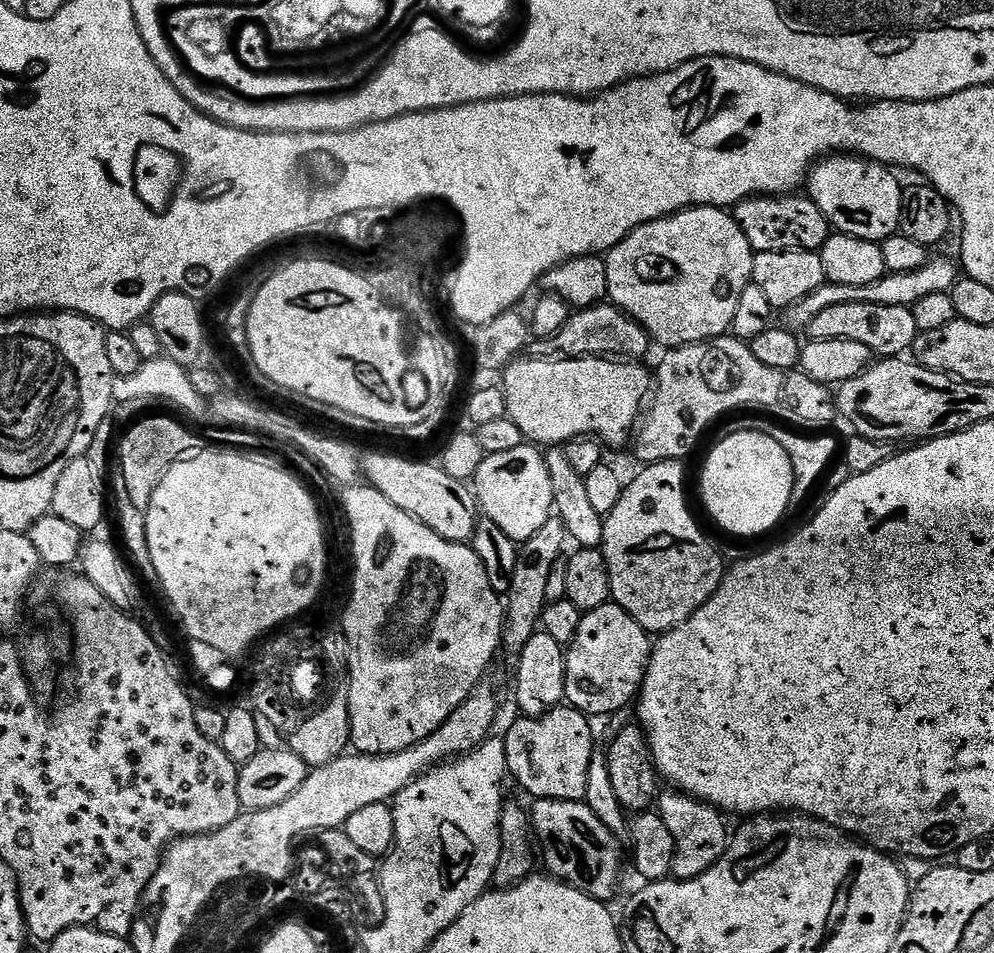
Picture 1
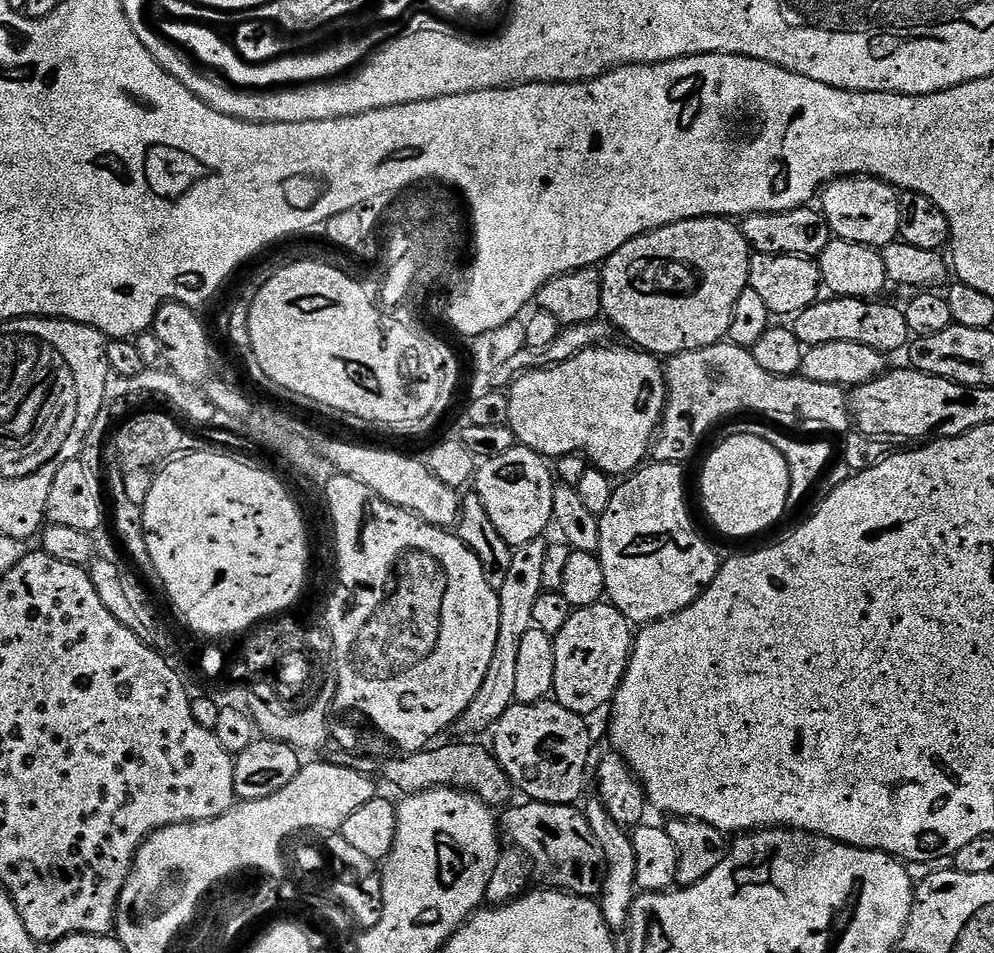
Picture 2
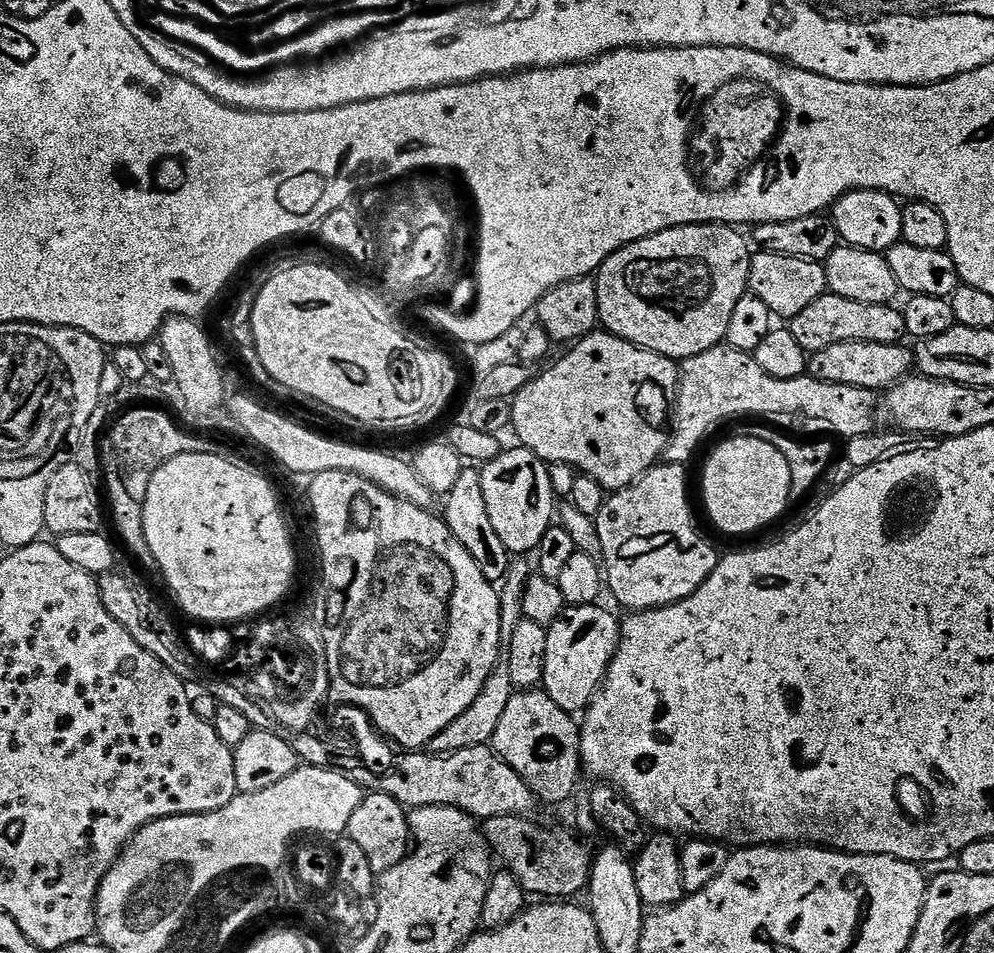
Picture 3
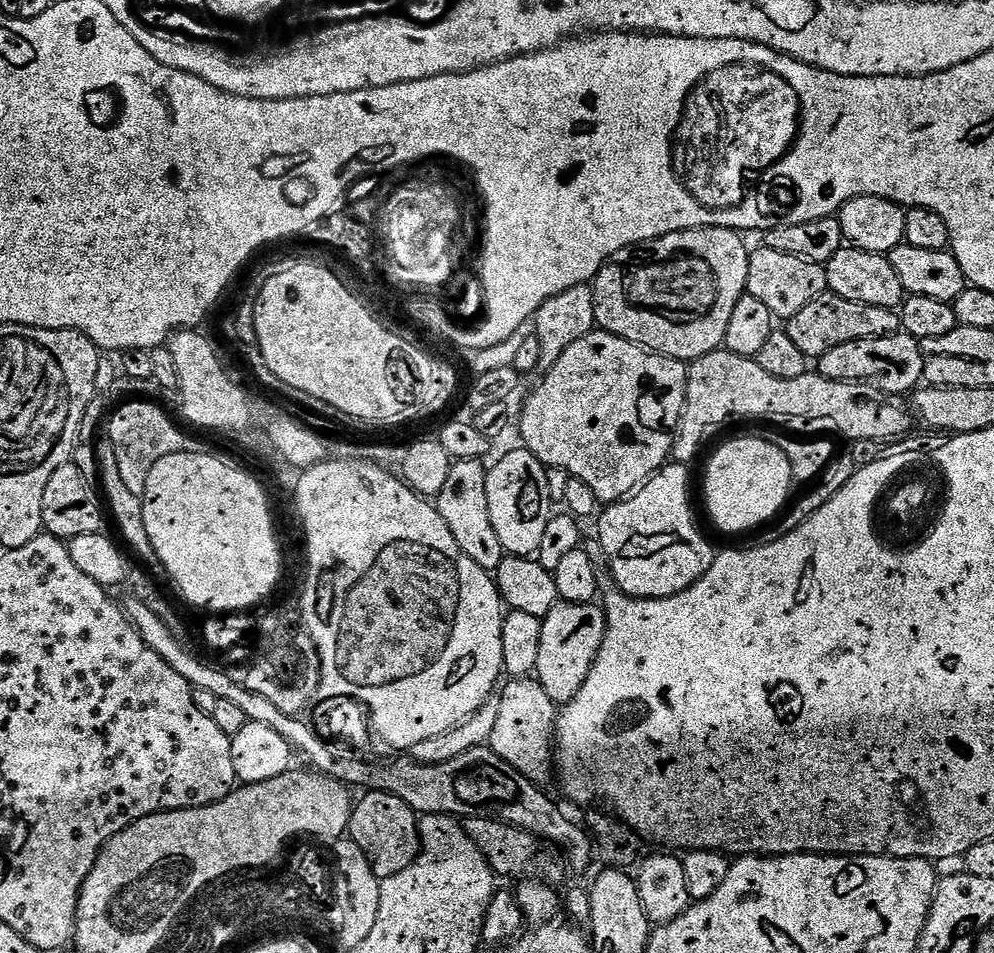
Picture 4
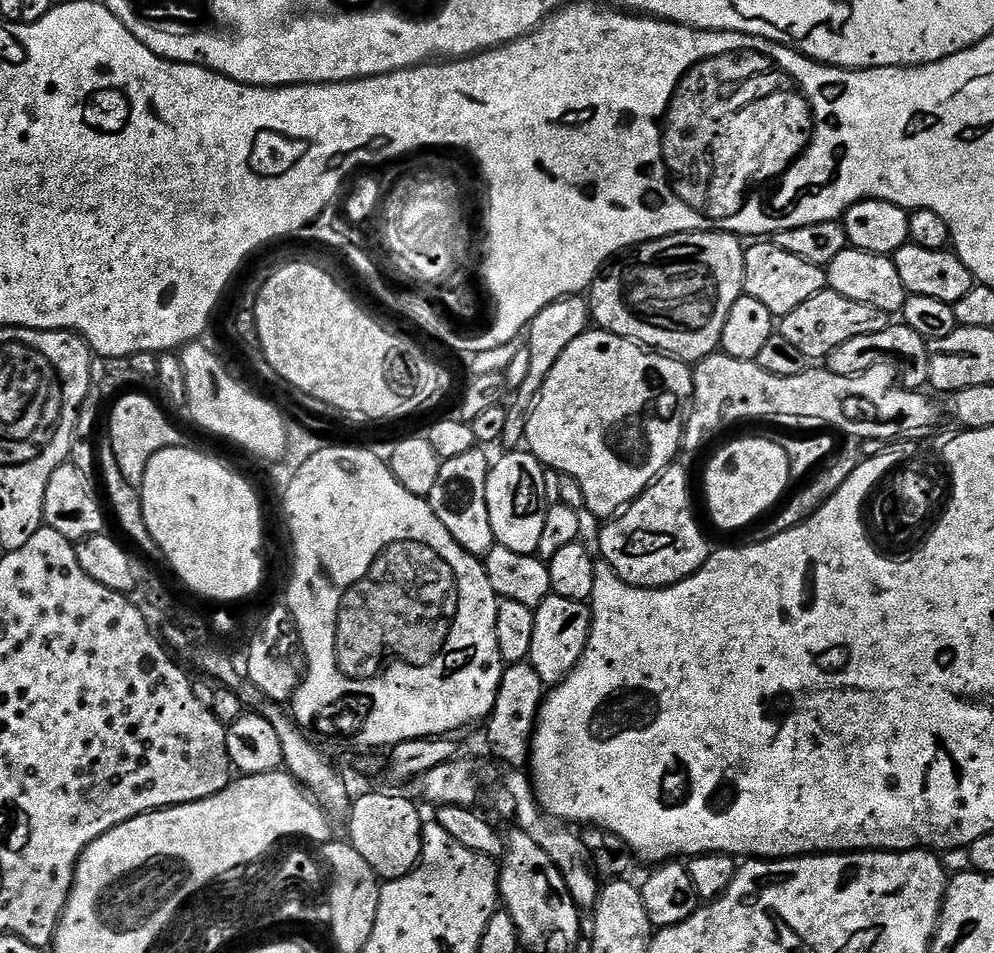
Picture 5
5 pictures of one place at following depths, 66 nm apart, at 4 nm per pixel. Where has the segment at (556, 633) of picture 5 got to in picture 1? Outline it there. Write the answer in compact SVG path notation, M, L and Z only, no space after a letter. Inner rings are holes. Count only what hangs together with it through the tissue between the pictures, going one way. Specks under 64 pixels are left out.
M609 602L583 613L574 638L566 646L564 654L564 700L589 718L620 712L628 703L629 707L637 697L640 683L644 680L644 671L648 669L652 646L649 632L630 613L622 610L618 603Z

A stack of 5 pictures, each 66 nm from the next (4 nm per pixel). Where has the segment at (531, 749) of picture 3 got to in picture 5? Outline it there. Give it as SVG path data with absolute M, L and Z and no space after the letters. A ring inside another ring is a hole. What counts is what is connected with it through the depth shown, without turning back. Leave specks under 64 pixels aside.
M531 664L507 665L502 682L496 695L495 706L487 721L486 738L495 759L512 768L523 767L530 756L531 737L535 731L536 718L539 716L540 705L546 695L546 685L541 682L537 671Z

